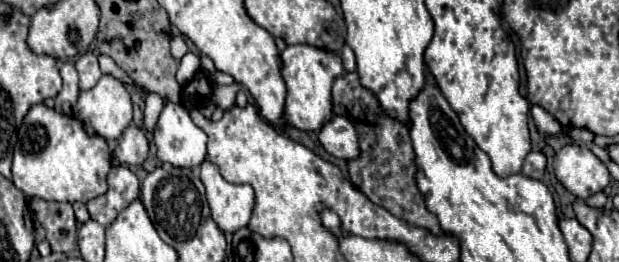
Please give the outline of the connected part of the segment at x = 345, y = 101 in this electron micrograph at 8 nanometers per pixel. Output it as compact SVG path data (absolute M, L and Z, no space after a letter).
M344 73L340 79L336 79L332 87L332 101L334 101L334 113L344 115L346 119L352 121L352 125L358 131L360 139L360 157L348 163L350 179L352 183L376 205L388 209L394 217L428 229L430 233L438 235L442 229L438 225L438 217L428 211L424 195L420 193L416 185L416 153L412 149L410 133L408 129L382 115L380 107L374 99L374 95L364 89L358 81L358 73Z

